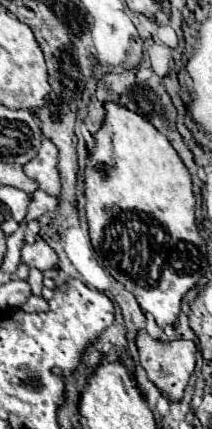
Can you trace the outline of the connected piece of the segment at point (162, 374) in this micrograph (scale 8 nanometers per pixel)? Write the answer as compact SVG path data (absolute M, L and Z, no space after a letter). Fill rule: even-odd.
M140 330L136 346L138 346L138 352L140 352L140 364L148 372L148 378L162 390L162 394L168 400L180 400L182 392L188 384L188 378L190 378L190 374L194 372L194 366L196 366L196 344L192 340L162 342L162 340L152 338L146 330Z

